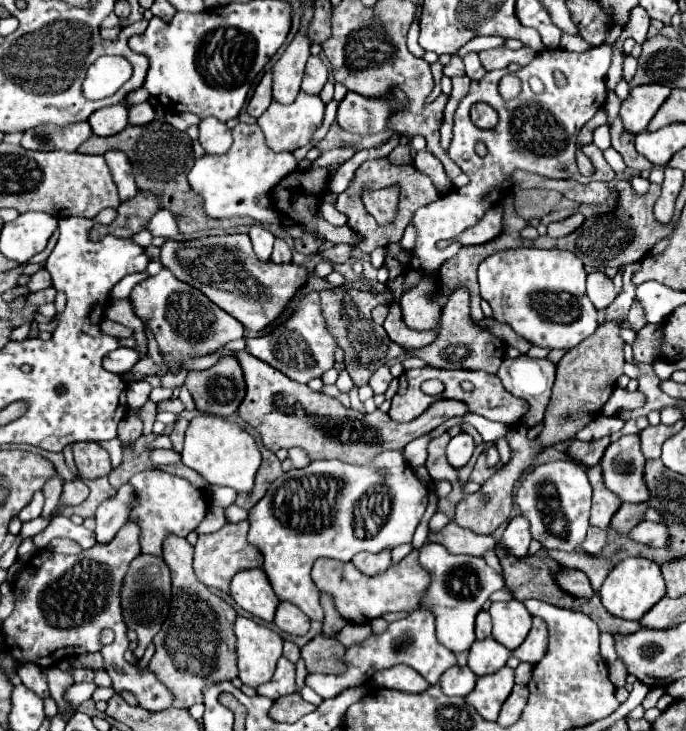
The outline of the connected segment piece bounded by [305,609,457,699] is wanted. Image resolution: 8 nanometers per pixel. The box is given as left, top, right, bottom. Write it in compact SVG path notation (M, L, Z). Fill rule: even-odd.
M415 609L405 619L393 621L383 635L377 635L377 637L371 635L361 645L355 645L355 647L347 649L347 671L343 675L307 675L305 683L317 695L321 695L325 699L331 699L331 697L337 697L339 693L343 693L349 687L367 683L375 671L387 669L387 667L393 667L393 665L399 665L399 663L405 663L405 665L413 667L429 683L437 683L445 669L457 665L455 655L449 649L445 649L443 645L437 643L437 639L435 639L435 619L429 611Z

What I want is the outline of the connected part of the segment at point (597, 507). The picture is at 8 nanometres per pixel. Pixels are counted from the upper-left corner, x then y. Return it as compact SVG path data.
M589 467L587 471L589 475L589 483L593 487L593 507L591 507L591 519L589 525L591 527L603 527L607 529L611 523L613 513L619 509L621 499L615 497L605 485L603 485L603 477L601 477L601 467Z

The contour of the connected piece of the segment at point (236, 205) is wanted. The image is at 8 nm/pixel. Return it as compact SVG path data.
M237 123L233 129L233 145L223 155L203 155L195 161L187 173L191 189L203 199L203 211L213 219L227 217L251 217L259 223L279 223L281 217L275 211L261 207L257 199L269 193L285 175L297 169L297 159L289 151L275 153L267 147L259 123Z

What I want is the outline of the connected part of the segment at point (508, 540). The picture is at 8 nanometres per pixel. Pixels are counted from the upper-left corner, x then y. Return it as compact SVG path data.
M517 515L509 521L503 537L501 537L505 549L509 553L513 553L515 557L523 557L527 555L529 549L529 541L531 541L531 531L529 531L529 523L527 519L523 519L523 515Z

